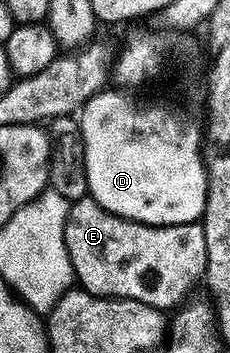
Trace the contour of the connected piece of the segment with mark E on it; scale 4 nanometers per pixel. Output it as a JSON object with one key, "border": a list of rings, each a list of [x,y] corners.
{"border":[[[91,195],[69,204],[64,238],[79,288],[96,297],[134,299],[172,311],[208,272],[203,224],[147,225],[131,221],[106,211]]]}

